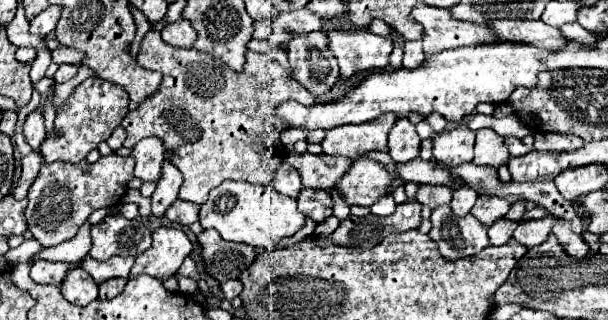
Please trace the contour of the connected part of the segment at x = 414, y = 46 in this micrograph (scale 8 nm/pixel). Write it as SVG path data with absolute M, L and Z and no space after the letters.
M421 40L405 42L405 48L403 48L403 66L405 68L413 68L413 66L419 66L423 60L425 60L425 54L423 54L423 48L421 48Z

